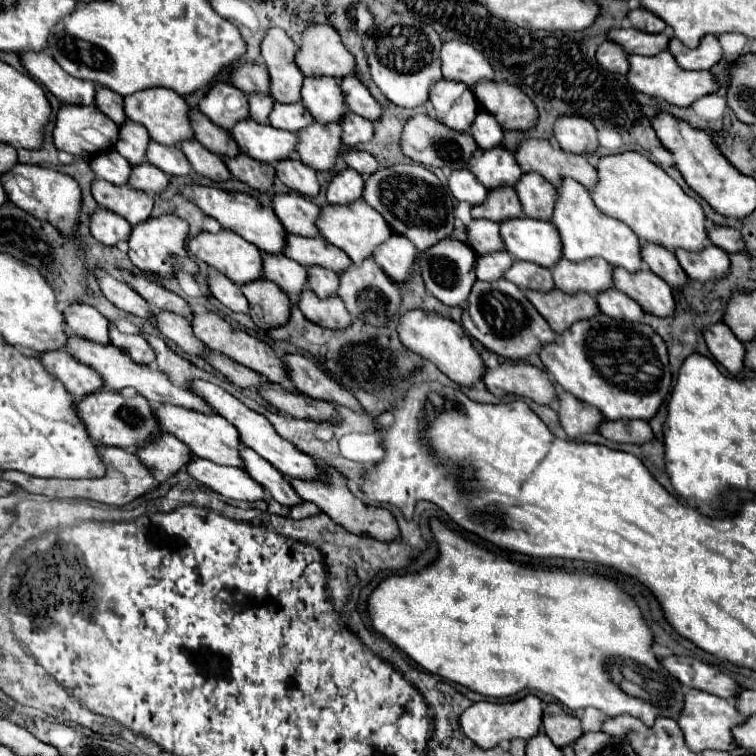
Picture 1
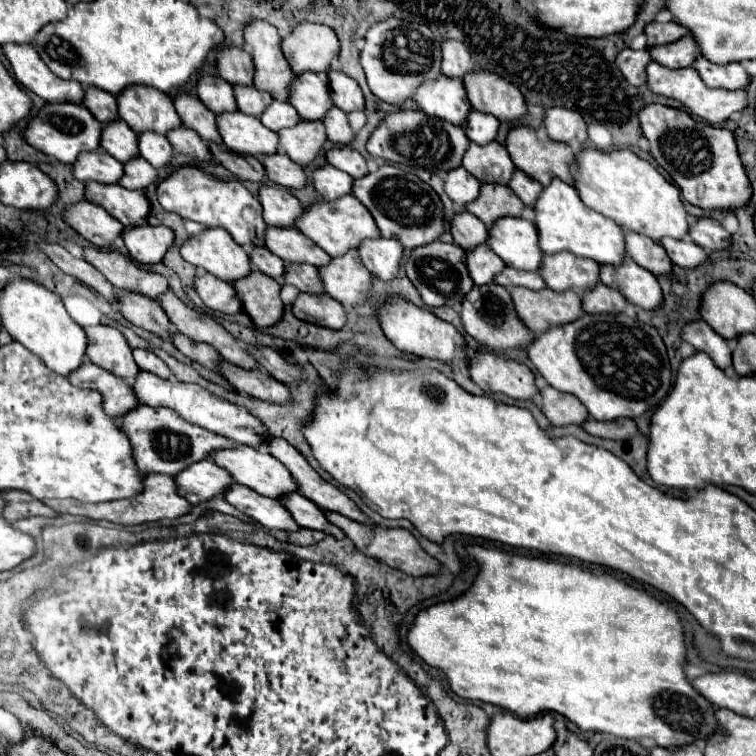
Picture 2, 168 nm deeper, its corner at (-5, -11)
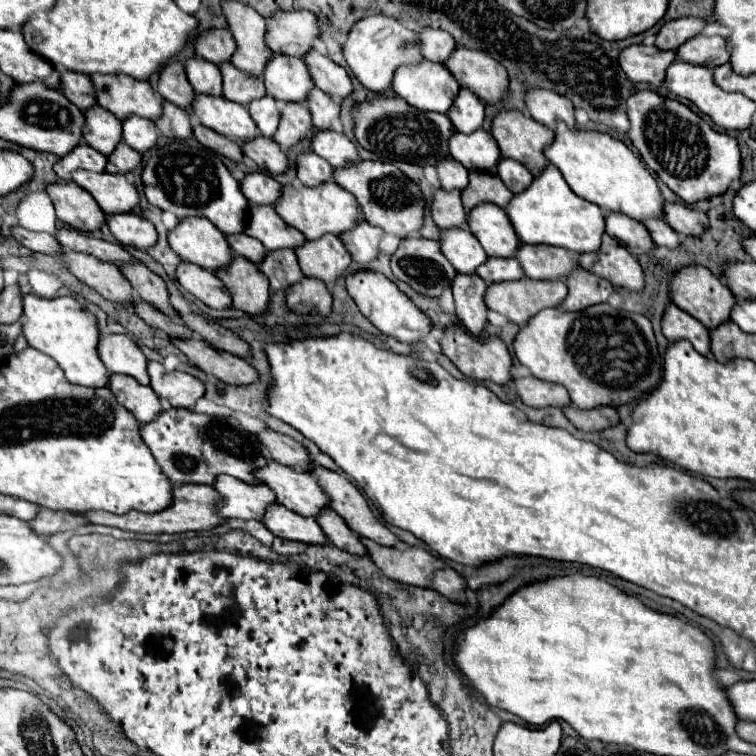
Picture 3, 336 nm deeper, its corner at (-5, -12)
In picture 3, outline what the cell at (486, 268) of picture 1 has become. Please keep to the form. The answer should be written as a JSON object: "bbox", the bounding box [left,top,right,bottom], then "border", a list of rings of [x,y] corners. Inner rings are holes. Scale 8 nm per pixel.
{"bbox":[440,228,488,274],"border":[[[468,228],[442,230],[440,246],[444,256],[460,274],[474,274],[476,268],[488,260],[488,254],[480,248],[480,242]]]}

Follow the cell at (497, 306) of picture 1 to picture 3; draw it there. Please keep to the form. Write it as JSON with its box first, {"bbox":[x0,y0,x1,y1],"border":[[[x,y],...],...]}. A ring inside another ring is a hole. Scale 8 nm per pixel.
{"bbox":[452,274,488,336],"border":[[[458,274],[456,280],[452,282],[458,320],[474,336],[480,336],[488,326],[488,306],[484,300],[486,290],[488,290],[488,284],[480,280],[480,276],[476,274],[470,274],[470,276]]]}

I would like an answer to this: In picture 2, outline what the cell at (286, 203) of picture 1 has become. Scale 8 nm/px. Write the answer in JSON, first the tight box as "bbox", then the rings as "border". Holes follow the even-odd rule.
{"bbox":[258,185,302,227],"border":[[[260,185],[258,199],[264,209],[264,221],[278,227],[296,227],[296,219],[302,213],[300,201],[280,185]]]}

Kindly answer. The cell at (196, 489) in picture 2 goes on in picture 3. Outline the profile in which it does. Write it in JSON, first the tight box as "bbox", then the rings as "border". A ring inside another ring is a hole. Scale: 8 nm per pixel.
{"bbox":[212,476,276,520],"border":[[[216,476],[212,484],[218,492],[218,502],[216,502],[216,512],[226,518],[254,518],[262,520],[264,508],[270,502],[276,502],[274,492],[264,486],[264,484],[248,484],[242,480],[236,480],[232,476]]]}

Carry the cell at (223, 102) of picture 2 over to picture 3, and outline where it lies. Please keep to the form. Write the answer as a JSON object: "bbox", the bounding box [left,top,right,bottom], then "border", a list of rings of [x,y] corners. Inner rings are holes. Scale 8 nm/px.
{"bbox":[186,58,222,96],"border":[[[192,58],[186,62],[186,74],[196,94],[222,96],[222,74],[216,64],[202,58]]]}

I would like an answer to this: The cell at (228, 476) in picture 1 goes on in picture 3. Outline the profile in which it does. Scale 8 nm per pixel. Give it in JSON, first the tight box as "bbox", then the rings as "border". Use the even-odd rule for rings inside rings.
{"bbox":[262,504,326,544],"border":[[[268,504],[262,524],[278,538],[298,540],[306,544],[326,544],[326,536],[316,520],[290,512],[282,504]]]}

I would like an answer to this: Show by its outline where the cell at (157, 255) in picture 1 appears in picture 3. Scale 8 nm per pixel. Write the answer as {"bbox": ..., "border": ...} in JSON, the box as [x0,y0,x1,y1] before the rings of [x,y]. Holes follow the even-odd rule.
{"bbox":[106,214,158,250],"border":[[[112,214],[106,216],[106,224],[122,246],[148,250],[158,242],[158,232],[154,224],[146,218],[140,218],[138,214]]]}

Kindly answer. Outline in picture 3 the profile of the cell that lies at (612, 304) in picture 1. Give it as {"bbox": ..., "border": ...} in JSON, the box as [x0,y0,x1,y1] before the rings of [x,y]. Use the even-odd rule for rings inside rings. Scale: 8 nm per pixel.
{"bbox":[560,268,614,312],"border":[[[576,268],[576,272],[572,272],[568,278],[568,296],[560,304],[560,308],[578,312],[588,306],[606,302],[612,292],[614,292],[614,286],[608,280],[594,276],[584,268]]]}

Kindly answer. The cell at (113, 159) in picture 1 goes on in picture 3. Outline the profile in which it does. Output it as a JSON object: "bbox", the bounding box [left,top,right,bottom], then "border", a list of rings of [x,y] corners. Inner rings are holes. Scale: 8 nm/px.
{"bbox":[54,142,108,178],"border":[[[80,142],[74,152],[70,152],[68,156],[60,158],[54,164],[54,172],[60,178],[68,178],[70,172],[74,170],[90,170],[90,172],[104,172],[108,164],[108,158],[104,154],[100,154],[98,150],[90,148],[86,142]]]}

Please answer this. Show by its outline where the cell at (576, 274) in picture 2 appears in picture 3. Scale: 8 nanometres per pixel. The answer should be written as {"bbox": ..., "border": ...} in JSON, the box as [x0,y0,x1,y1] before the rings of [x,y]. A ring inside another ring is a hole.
{"bbox":[516,244,580,280],"border":[[[522,244],[516,258],[532,280],[566,280],[570,272],[580,266],[574,252],[566,248],[548,248],[544,244]]]}

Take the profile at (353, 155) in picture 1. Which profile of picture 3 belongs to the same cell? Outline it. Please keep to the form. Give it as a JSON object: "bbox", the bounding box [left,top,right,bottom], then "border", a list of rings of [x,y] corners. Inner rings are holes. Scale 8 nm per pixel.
{"bbox":[312,130,360,168],"border":[[[334,130],[316,132],[316,136],[312,138],[312,150],[324,160],[328,160],[334,168],[360,162],[356,146],[342,132]]]}

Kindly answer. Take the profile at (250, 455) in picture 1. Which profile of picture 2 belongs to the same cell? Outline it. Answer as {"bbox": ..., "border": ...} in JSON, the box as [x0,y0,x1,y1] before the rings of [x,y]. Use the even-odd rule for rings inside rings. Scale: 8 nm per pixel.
{"bbox":[282,495,344,539],"border":[[[292,495],[292,499],[284,499],[282,505],[292,513],[292,517],[296,519],[296,523],[300,523],[300,527],[318,529],[336,539],[344,539],[342,529],[338,529],[334,523],[330,523],[326,519],[326,513],[318,505],[314,505],[310,499],[306,499],[304,495]]]}

